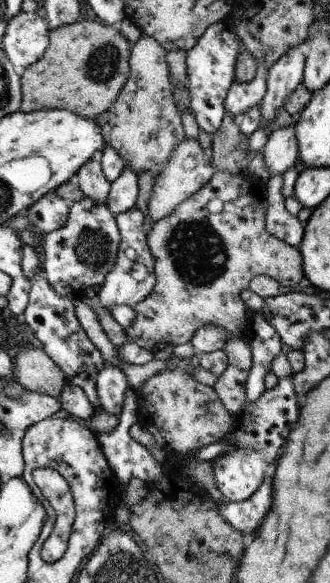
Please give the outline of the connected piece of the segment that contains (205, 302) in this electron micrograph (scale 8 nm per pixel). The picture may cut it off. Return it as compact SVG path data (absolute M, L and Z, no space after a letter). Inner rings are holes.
M216 170L203 188L185 202L178 203L167 218L153 222L146 239L155 261L155 286L147 298L135 304L135 320L131 326L125 328L128 342L138 344L149 352L158 348L159 344L171 344L175 347L189 342L194 338L195 332L207 324L229 330L229 340L225 348L222 348L228 356L228 365L213 387L223 406L234 416L241 412L247 402L245 383L252 367L249 338L253 319L247 305L241 300L243 290L248 288L251 279L261 274L293 290L298 289L297 286L304 277L303 259L299 249L267 234L265 230L266 212L269 208L267 187L266 182L247 173L233 176L231 172Z

